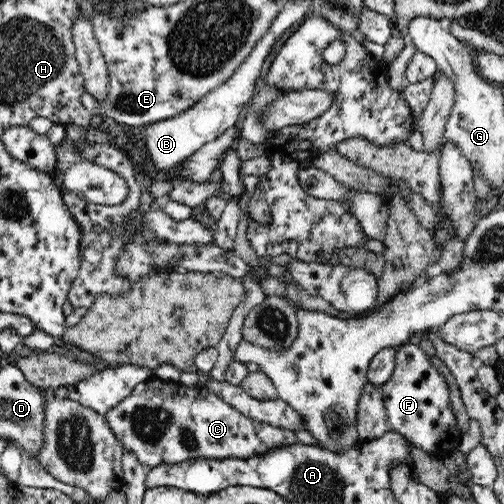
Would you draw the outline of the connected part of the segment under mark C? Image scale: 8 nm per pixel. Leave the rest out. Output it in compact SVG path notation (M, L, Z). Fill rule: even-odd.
M158 376L140 382L132 390L130 396L116 404L106 412L110 429L124 445L124 449L134 452L136 458L145 466L154 468L162 463L179 463L193 458L250 458L252 455L266 453L267 450L279 446L296 443L294 431L272 426L266 422L258 422L246 414L240 413L236 407L216 395L208 385L203 383L189 387L184 382L165 381Z

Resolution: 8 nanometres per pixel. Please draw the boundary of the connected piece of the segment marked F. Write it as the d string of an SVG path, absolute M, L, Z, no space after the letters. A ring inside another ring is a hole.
M408 342L396 349L392 376L384 384L375 385L382 394L390 430L401 434L415 448L442 460L459 448L463 435L450 405L450 386L420 345Z

